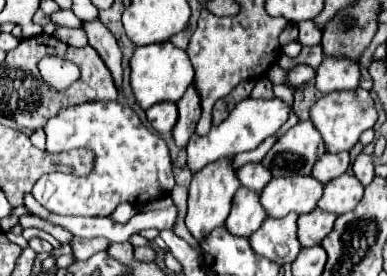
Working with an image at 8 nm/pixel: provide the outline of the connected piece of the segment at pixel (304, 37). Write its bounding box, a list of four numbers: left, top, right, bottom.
[297,22,321,46]

